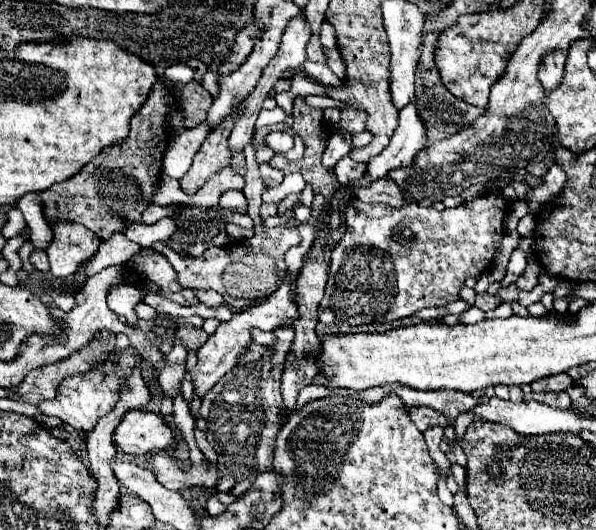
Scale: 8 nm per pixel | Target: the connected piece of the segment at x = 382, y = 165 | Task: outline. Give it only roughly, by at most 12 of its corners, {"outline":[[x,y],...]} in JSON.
{"outline":[[414,103],[398,115],[390,145],[368,161],[356,187],[410,165],[426,147],[426,125]]}

